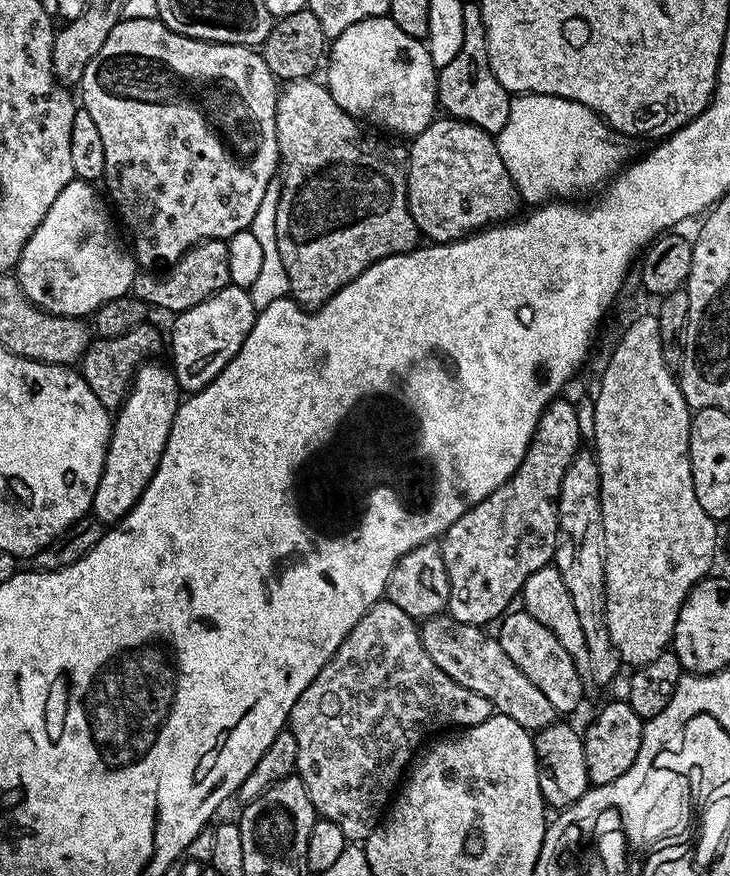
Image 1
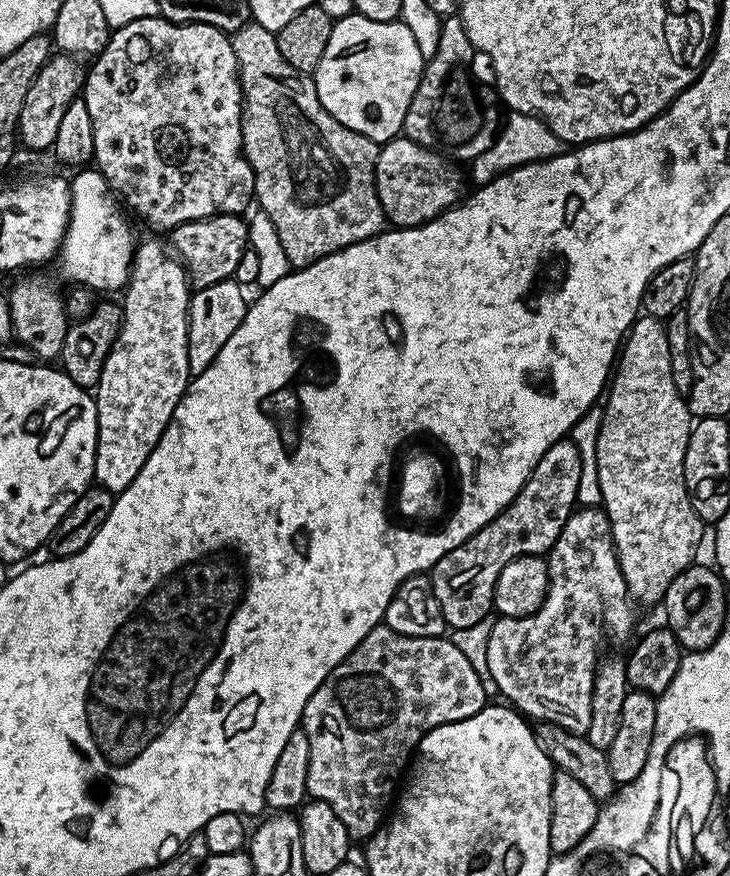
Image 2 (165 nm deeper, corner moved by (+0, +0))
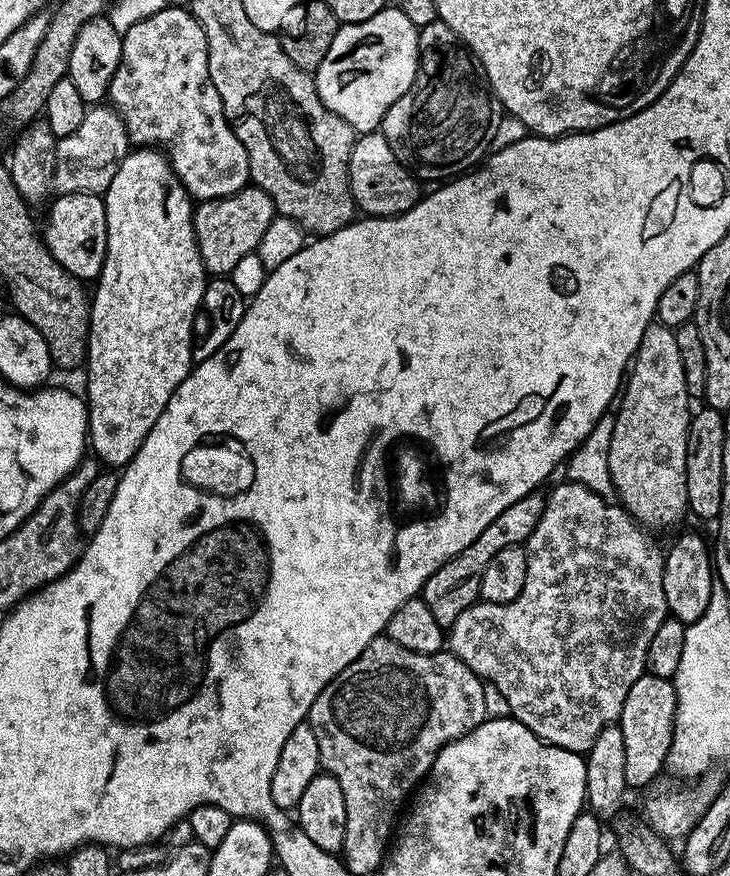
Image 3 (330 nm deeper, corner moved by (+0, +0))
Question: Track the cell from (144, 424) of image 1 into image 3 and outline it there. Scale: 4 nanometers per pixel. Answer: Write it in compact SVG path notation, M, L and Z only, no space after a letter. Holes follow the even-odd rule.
M140 146L129 151L118 166L110 186L102 193L108 227L104 265L90 296L88 314L87 443L101 465L128 464L138 454L146 434L158 422L166 402L194 367L192 323L204 302L206 273L196 245L192 221L194 201L177 178L163 151Z

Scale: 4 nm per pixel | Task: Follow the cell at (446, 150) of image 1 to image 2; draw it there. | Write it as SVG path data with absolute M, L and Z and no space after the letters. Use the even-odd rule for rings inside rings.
M397 138L383 145L376 159L376 193L385 221L397 228L413 228L441 216L453 204L461 203L465 189L455 167L459 168L439 152L431 152L407 138Z

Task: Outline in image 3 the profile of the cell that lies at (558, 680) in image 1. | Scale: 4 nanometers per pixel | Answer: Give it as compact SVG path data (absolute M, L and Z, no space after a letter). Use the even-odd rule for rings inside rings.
M563 482L552 493L547 493L542 518L538 518L538 526L530 534L526 542L528 565L526 566L525 585L518 598L509 604L488 604L477 602L472 607L462 610L450 629L450 651L453 656L462 661L481 680L498 686L503 697L510 702L512 716L524 723L539 740L565 748L571 752L587 754L594 746L594 738L602 734L608 724L617 723L620 711L626 702L626 694L630 694L630 686L638 682L638 678L645 675L646 650L650 650L650 641L658 626L669 619L668 603L664 593L664 557L665 553L651 540L649 533L637 524L619 503L603 500L586 486Z

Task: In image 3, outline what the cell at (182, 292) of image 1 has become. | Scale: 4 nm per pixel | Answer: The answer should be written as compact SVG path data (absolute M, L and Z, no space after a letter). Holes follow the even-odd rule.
M245 186L242 190L222 198L199 201L192 213L192 221L205 273L216 278L227 277L234 266L238 266L240 259L255 252L262 242L262 234L266 234L270 222L277 215L270 194L255 186Z

